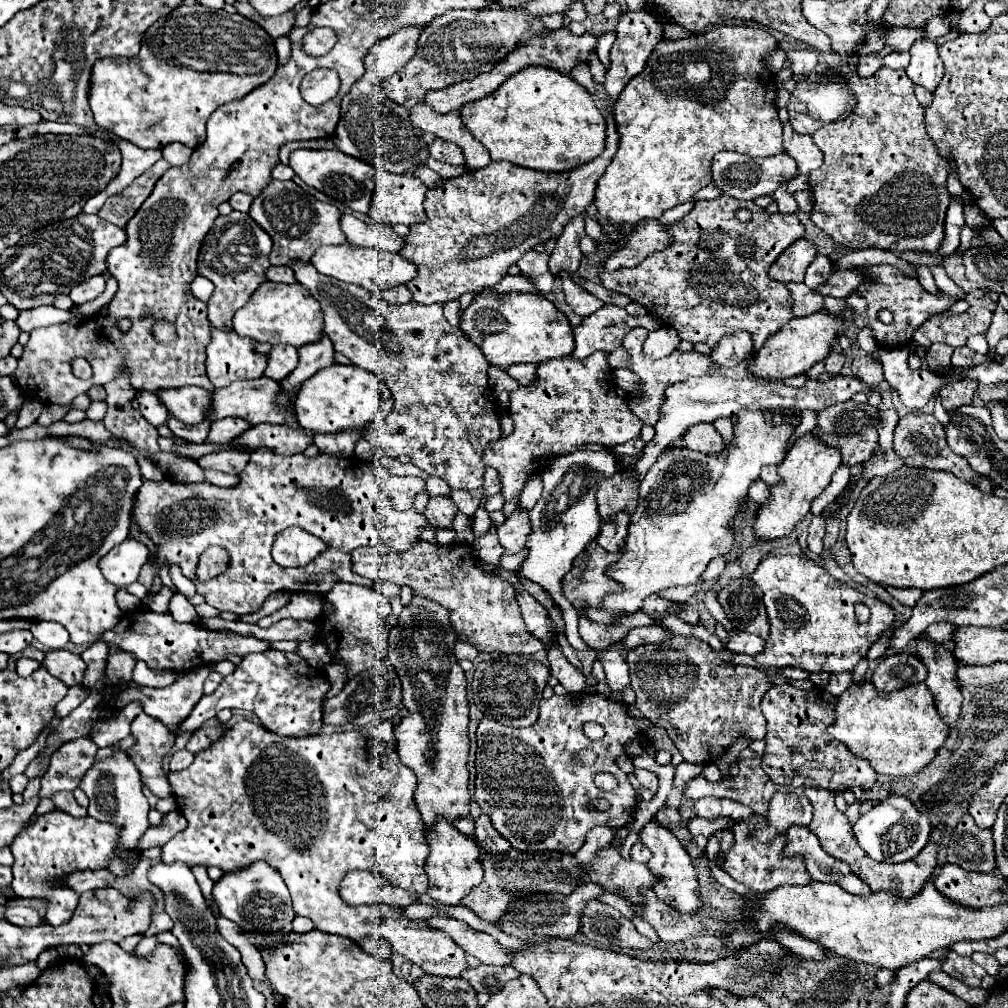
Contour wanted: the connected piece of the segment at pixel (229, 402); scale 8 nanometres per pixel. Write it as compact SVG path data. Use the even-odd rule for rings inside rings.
M267 376L259 378L259 380L243 380L243 382L235 382L227 388L221 390L213 390L211 392L211 400L209 400L209 410L207 410L207 418L211 422L227 418L227 416L239 416L245 418L251 426L261 424L261 422L269 422L269 424L285 424L285 420L289 416L293 416L293 412L287 412L283 408L279 408L275 404L275 396L279 394L279 382L275 380L267 380Z

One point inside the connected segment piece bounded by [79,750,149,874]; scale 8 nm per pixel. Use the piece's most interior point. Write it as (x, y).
(114, 788)

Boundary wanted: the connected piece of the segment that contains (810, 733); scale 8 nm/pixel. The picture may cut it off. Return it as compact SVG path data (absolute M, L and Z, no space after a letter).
M787 682L773 684L761 700L761 710L767 720L765 752L761 756L761 768L765 774L781 786L793 788L825 788L831 792L845 792L851 788L873 788L877 772L839 744L827 728L837 722L835 716L837 698L823 688L799 690Z

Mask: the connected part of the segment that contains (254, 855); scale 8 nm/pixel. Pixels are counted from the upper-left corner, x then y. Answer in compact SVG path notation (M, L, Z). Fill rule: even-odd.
M243 720L235 724L227 730L225 738L219 738L211 748L199 752L189 768L167 774L179 812L189 820L189 826L163 844L161 860L167 864L183 862L189 866L217 866L223 872L231 872L255 860L267 860L283 876L293 898L295 914L311 918L317 930L339 934L355 942L367 936L385 940L393 954L401 954L425 974L457 978L467 968L467 962L463 948L459 948L449 934L435 928L419 928L415 920L405 916L403 908L387 904L383 904L383 920L375 920L375 906L349 906L339 896L339 882L349 870L377 870L399 888L417 894L425 894L427 890L423 864L429 856L429 846L423 820L411 800L415 792L415 774L401 764L393 746L393 732L390 720L383 720L372 728L369 738L357 730L283 738L253 722Z

